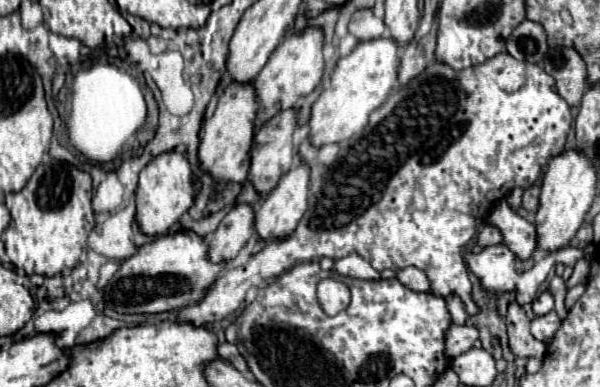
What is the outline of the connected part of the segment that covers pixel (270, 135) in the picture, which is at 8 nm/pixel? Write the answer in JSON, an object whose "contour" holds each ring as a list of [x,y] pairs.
{"contour":[[[288,109],[288,111],[280,111],[276,117],[266,121],[260,127],[260,131],[254,135],[250,181],[260,195],[270,193],[278,185],[278,179],[290,169],[294,159],[294,145],[292,145],[294,129],[296,129],[296,109]]]}

